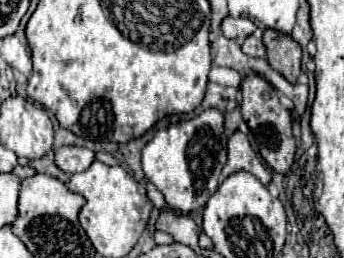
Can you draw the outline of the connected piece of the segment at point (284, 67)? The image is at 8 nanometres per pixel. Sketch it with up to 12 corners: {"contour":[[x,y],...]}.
{"contour":[[267,29],[267,61],[289,83],[301,73],[301,47],[291,35]]}

